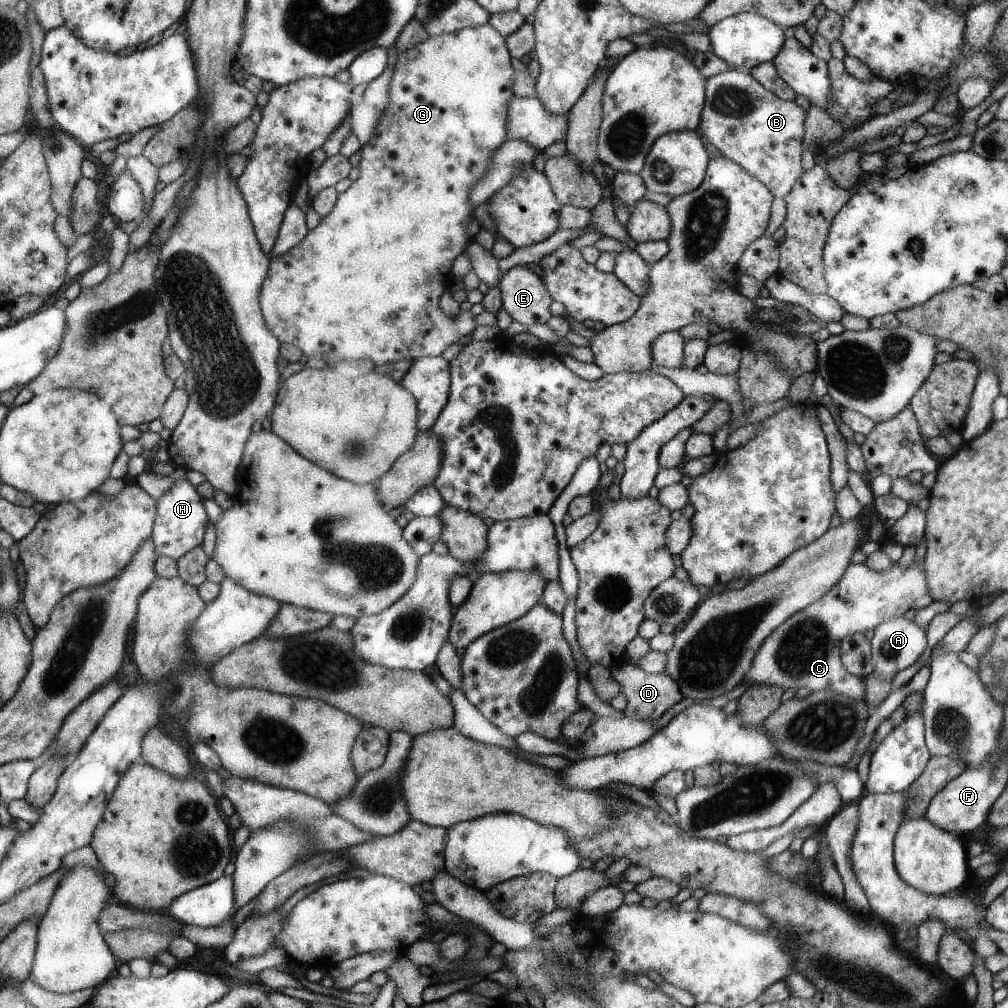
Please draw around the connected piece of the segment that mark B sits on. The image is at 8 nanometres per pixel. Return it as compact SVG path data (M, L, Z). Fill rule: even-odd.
M725 69L704 82L701 128L723 157L741 165L777 198L783 198L801 176L803 109L795 101L781 99L749 72Z

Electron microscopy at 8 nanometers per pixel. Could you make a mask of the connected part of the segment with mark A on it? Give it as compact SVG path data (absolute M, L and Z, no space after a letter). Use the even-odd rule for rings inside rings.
M895 616L892 619L883 621L872 628L873 636L869 640L870 657L874 662L873 672L883 678L894 677L899 671L907 668L919 658L925 650L927 639L925 630L915 621L905 619L903 616Z

